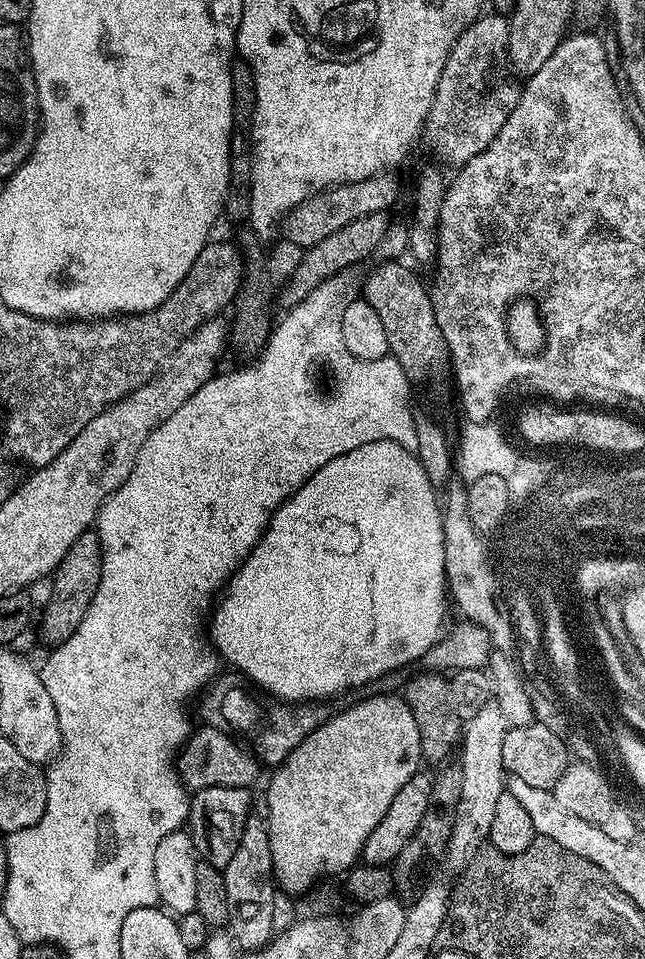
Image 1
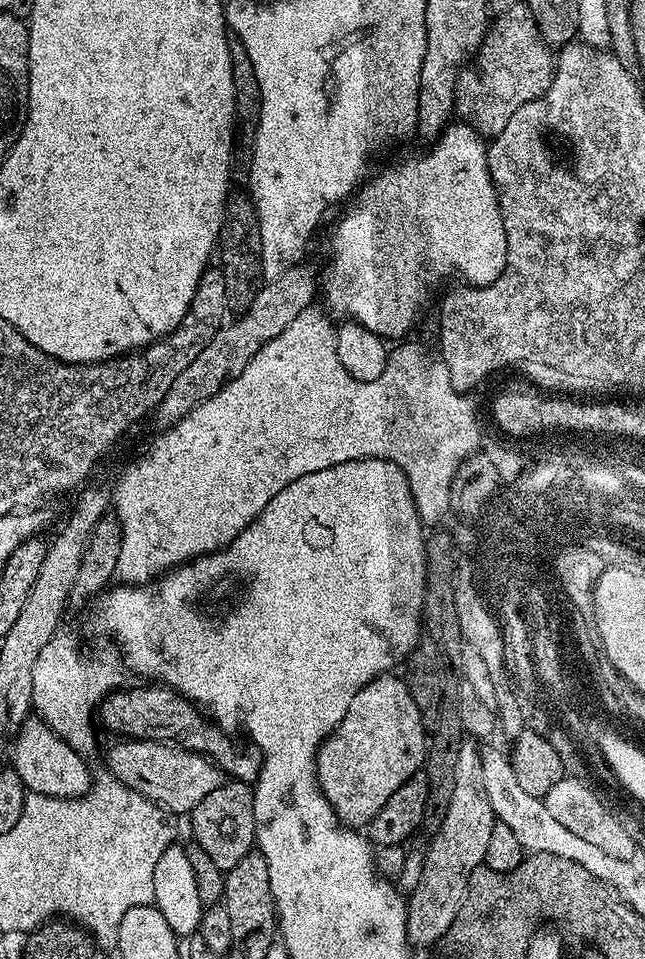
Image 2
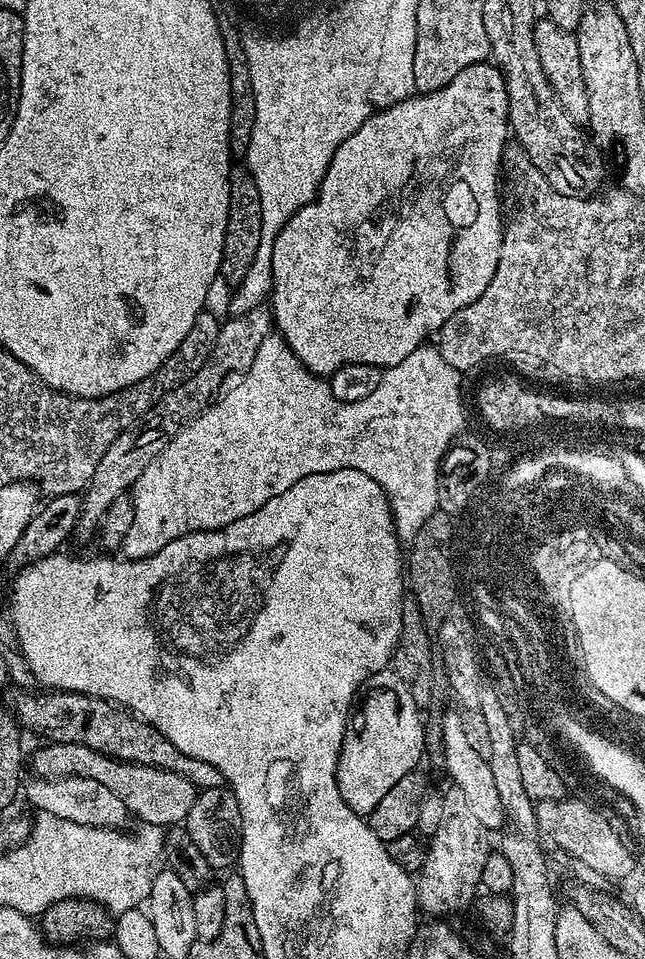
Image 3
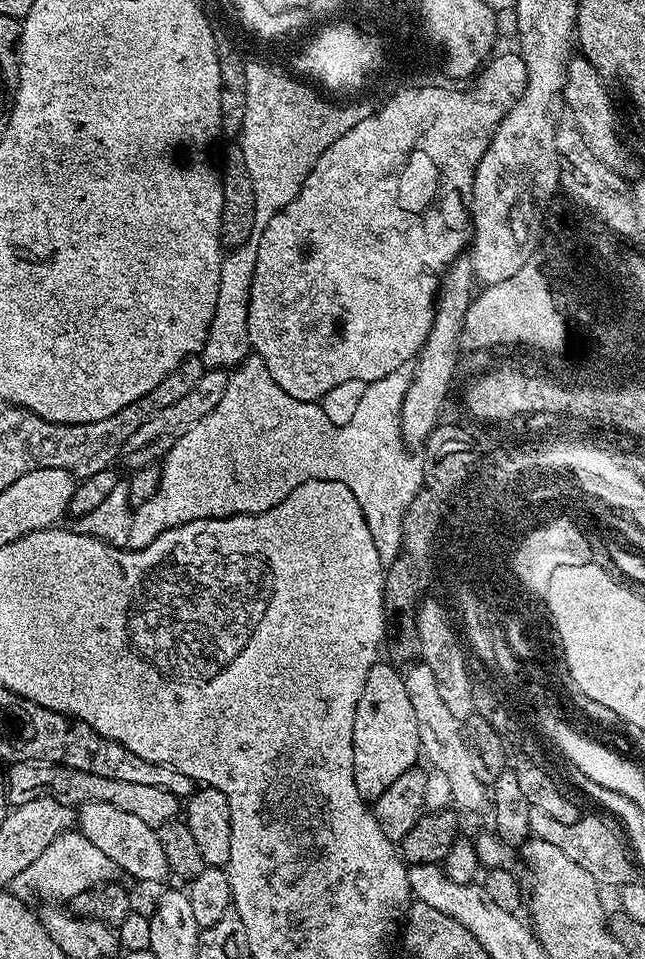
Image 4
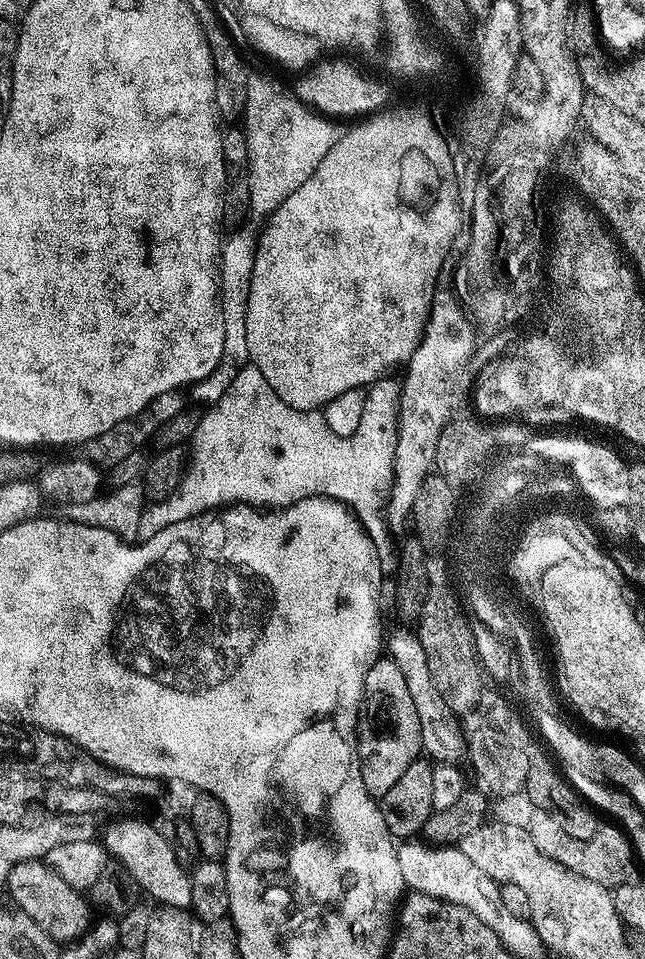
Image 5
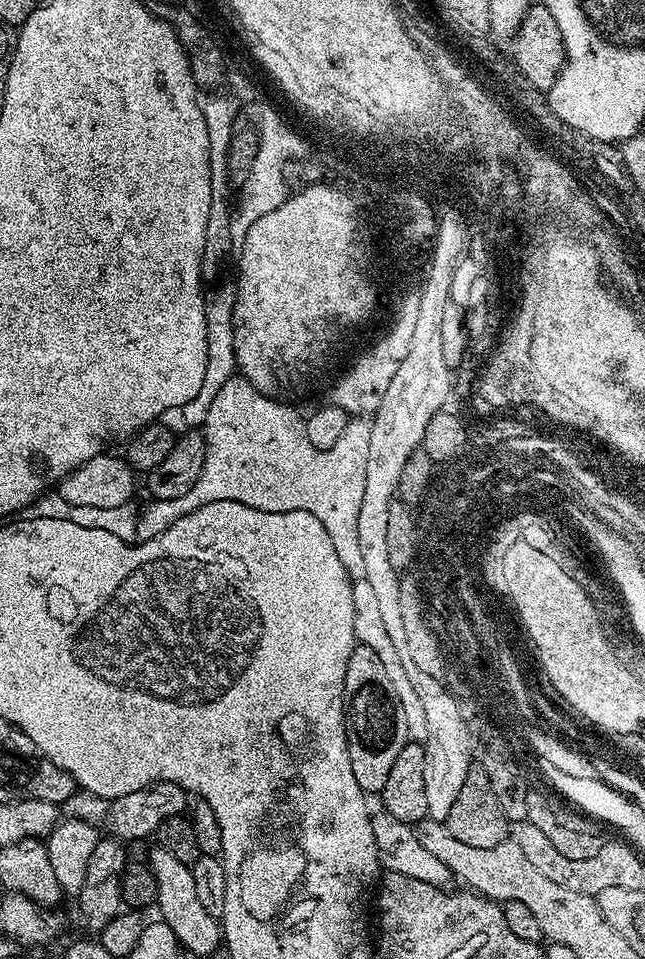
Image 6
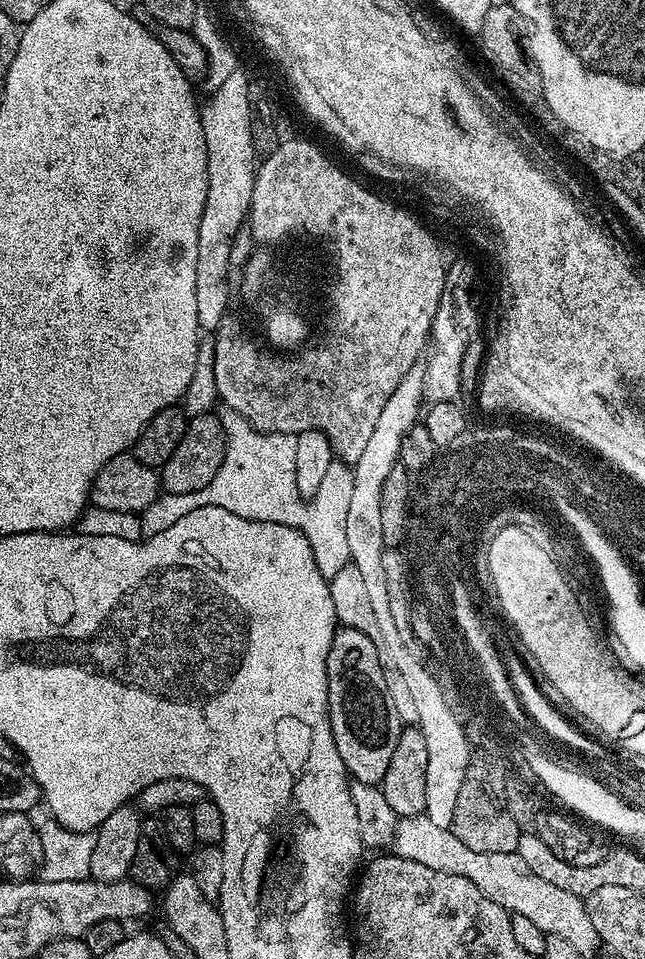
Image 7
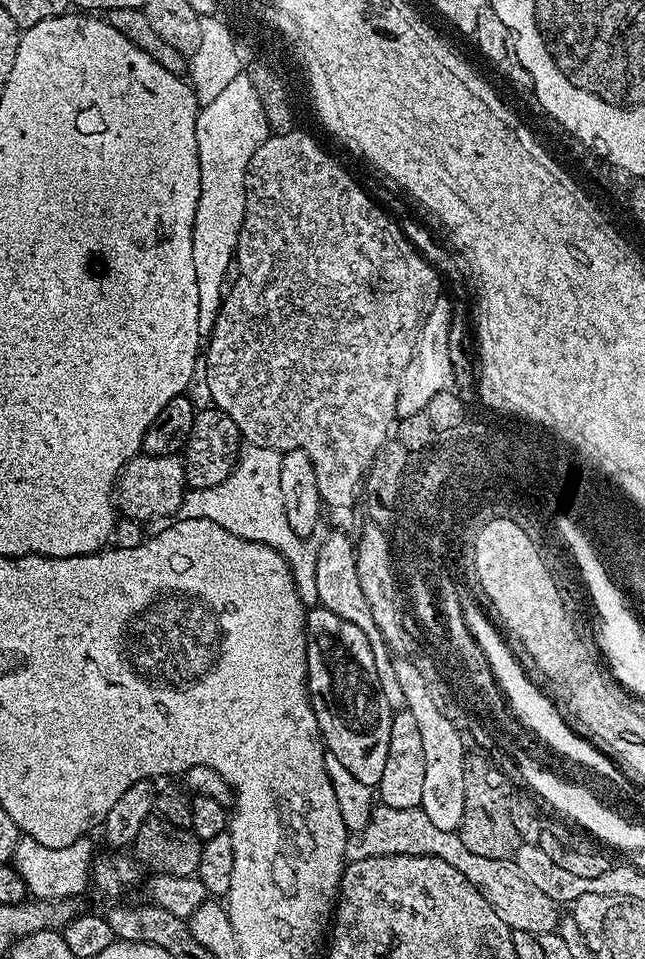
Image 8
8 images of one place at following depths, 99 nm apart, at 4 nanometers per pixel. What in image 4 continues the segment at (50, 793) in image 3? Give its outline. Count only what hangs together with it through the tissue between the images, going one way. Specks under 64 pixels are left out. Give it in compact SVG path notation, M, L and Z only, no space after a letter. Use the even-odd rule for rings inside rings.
M92 800L79 805L78 830L90 838L121 873L136 880L160 880L169 875L166 854L162 854L162 846L158 846L156 829L146 826L146 822L141 822L135 814L126 814L126 810L118 810L118 806Z

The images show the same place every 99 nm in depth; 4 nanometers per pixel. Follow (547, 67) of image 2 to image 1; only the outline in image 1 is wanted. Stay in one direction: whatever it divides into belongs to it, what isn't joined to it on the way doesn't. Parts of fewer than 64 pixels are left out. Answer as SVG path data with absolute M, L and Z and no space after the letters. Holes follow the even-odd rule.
M481 15L456 39L446 58L422 136L429 150L448 164L459 166L482 154L520 101L521 85L508 77L508 27L504 16Z

